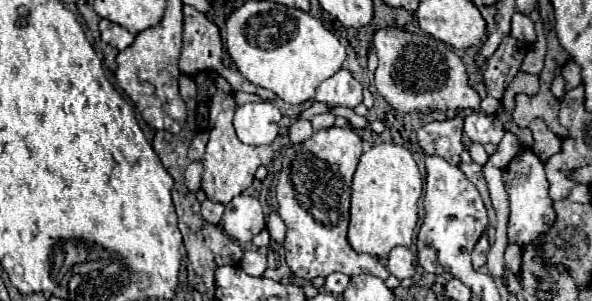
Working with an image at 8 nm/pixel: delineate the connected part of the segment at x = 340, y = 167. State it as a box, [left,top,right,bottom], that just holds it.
[277,127,389,281]

